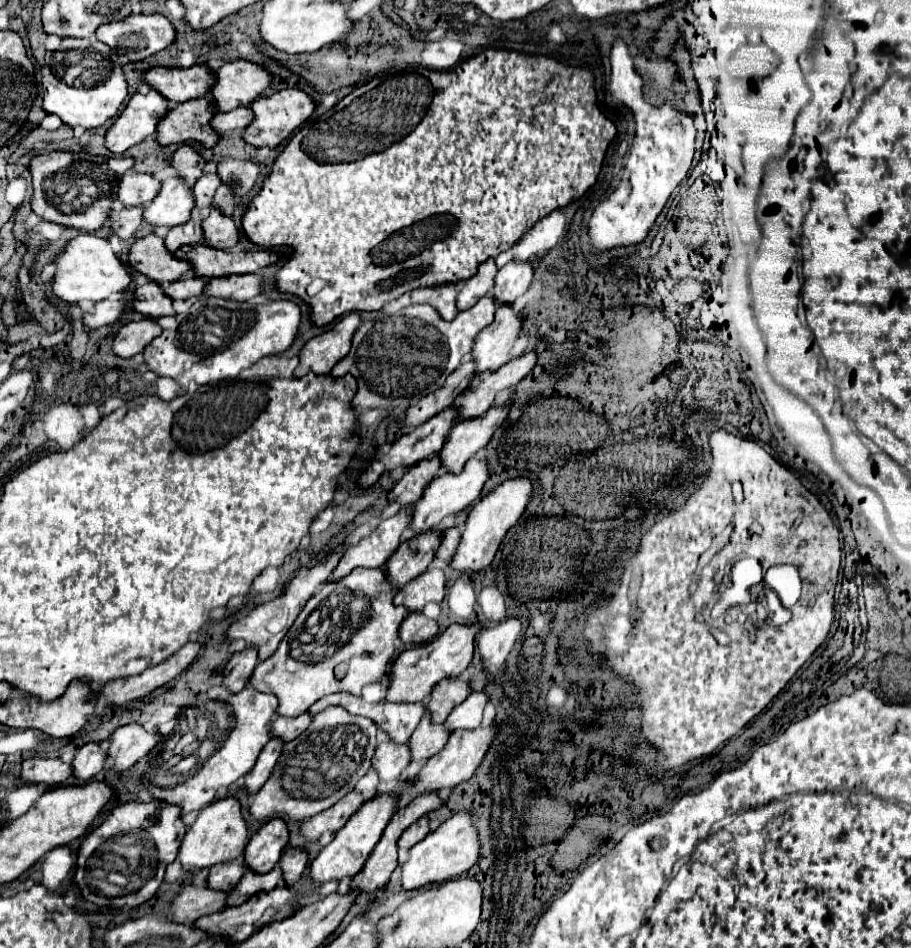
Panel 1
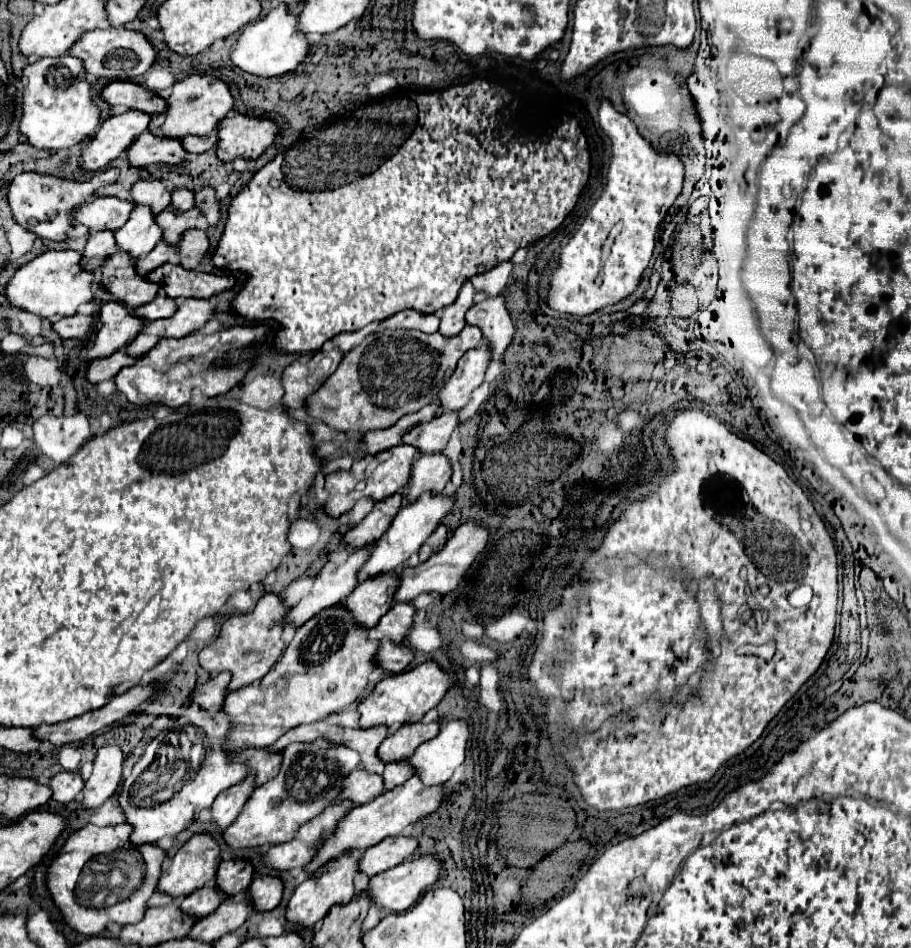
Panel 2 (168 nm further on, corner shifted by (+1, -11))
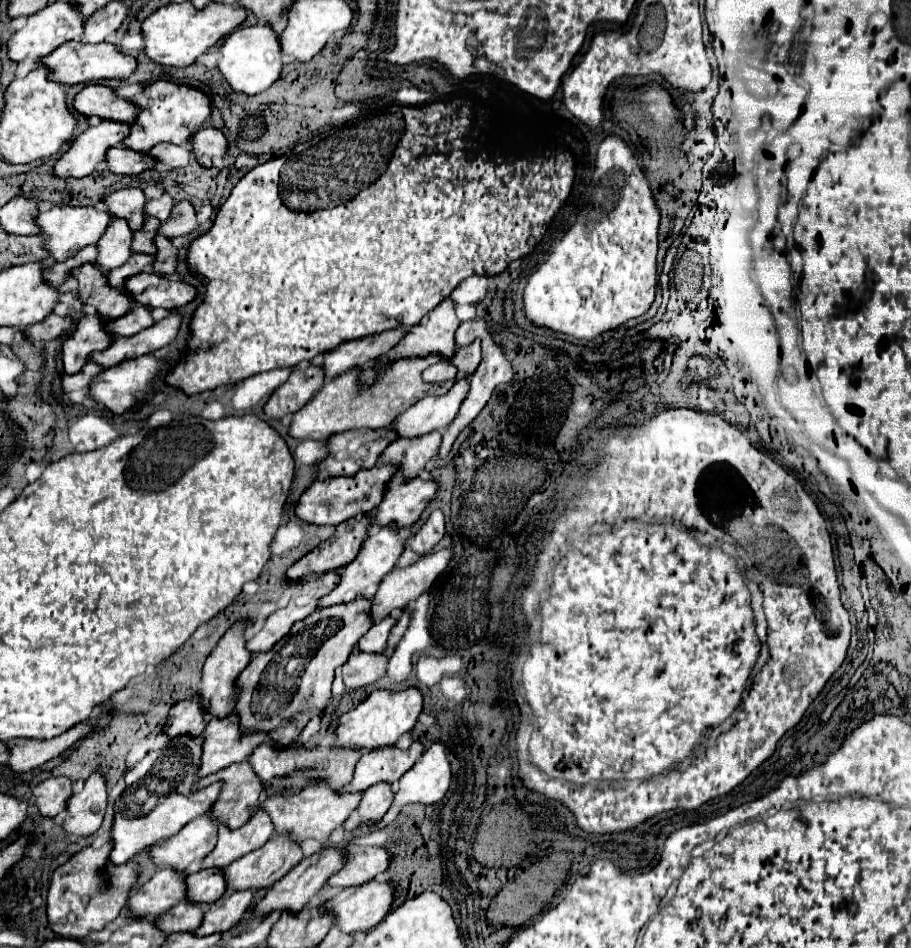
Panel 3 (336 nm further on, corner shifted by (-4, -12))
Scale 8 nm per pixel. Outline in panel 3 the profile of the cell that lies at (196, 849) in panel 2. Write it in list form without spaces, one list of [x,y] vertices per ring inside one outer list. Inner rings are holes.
[[[164,868],[130,894],[128,908],[134,916],[156,918],[156,914],[168,912],[182,900],[186,900],[186,874]]]

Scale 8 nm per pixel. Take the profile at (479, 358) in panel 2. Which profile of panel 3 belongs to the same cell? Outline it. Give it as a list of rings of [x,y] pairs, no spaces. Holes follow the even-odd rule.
[[[470,376],[456,380],[456,384],[442,396],[426,396],[398,416],[394,428],[402,438],[416,438],[428,434],[432,430],[444,430],[454,416],[458,416],[458,408],[470,390]]]

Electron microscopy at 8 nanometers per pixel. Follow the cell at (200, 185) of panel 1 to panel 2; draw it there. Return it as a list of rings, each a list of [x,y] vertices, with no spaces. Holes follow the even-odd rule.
[[[173,189],[171,191],[171,207],[177,211],[189,211],[195,207],[193,191],[189,189]]]

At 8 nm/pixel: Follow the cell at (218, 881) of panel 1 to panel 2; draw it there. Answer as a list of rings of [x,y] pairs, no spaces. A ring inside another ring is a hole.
[[[205,885],[201,891],[195,891],[193,895],[185,897],[181,903],[179,903],[179,909],[187,915],[193,915],[197,919],[205,917],[205,915],[211,915],[221,903],[221,893],[217,891],[215,885]]]

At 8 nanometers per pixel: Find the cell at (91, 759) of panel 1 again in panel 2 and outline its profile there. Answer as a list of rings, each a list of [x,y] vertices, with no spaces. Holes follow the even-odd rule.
[[[63,771],[63,773],[57,773],[51,781],[49,781],[49,787],[53,791],[53,797],[55,801],[59,803],[69,803],[73,801],[79,791],[83,789],[83,781],[79,777],[79,773],[71,773],[71,771]]]

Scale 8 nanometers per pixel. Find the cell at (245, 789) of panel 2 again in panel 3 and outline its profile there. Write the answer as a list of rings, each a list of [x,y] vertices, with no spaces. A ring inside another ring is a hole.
[[[198,816],[164,844],[152,846],[152,858],[158,864],[186,870],[192,862],[204,858],[218,840],[218,824],[210,816]]]

